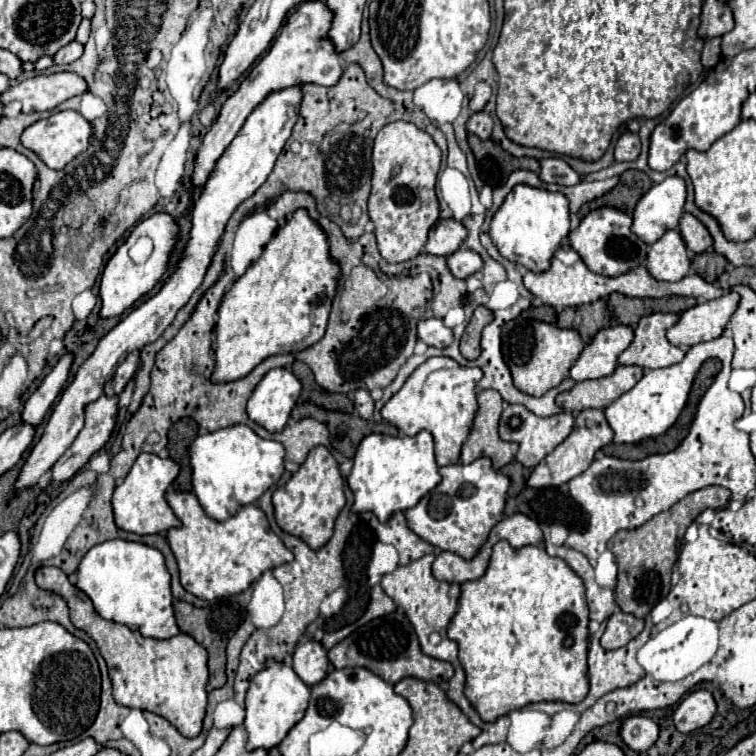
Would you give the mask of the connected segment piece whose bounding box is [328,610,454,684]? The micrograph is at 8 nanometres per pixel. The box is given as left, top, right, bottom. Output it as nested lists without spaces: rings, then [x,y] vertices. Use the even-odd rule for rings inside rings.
[[[402,610],[376,618],[376,620],[368,622],[366,626],[362,626],[360,630],[356,630],[354,634],[350,634],[348,638],[344,638],[342,642],[338,642],[334,648],[328,650],[328,660],[334,668],[346,668],[346,666],[368,668],[370,672],[378,674],[382,680],[386,680],[390,684],[396,684],[398,680],[402,680],[406,676],[444,684],[454,674],[454,670],[448,662],[430,658],[420,650],[416,632]]]

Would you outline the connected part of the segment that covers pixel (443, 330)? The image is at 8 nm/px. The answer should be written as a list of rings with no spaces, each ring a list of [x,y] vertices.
[[[426,318],[418,324],[418,338],[428,346],[446,348],[452,344],[452,330],[440,318]]]

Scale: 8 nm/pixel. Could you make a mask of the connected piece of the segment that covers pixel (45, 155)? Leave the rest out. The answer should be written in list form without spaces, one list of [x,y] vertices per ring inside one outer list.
[[[62,110],[62,112],[56,112],[48,118],[42,118],[34,124],[30,124],[20,140],[22,140],[22,146],[36,152],[38,158],[50,166],[50,168],[64,168],[72,158],[76,158],[80,152],[84,152],[88,148],[88,142],[92,138],[92,126],[90,122],[76,110]]]

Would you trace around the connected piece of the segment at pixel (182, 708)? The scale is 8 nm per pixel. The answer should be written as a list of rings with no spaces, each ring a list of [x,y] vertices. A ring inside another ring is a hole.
[[[42,566],[36,570],[36,584],[44,590],[52,590],[62,596],[70,610],[70,620],[76,628],[84,630],[98,646],[108,664],[108,674],[114,686],[114,700],[120,706],[150,710],[172,722],[182,736],[194,738],[202,732],[202,720],[206,714],[206,684],[208,666],[206,650],[190,636],[180,632],[178,636],[156,640],[144,638],[140,632],[130,630],[124,624],[104,620],[96,614],[92,600],[70,584],[68,576],[60,568]]]

